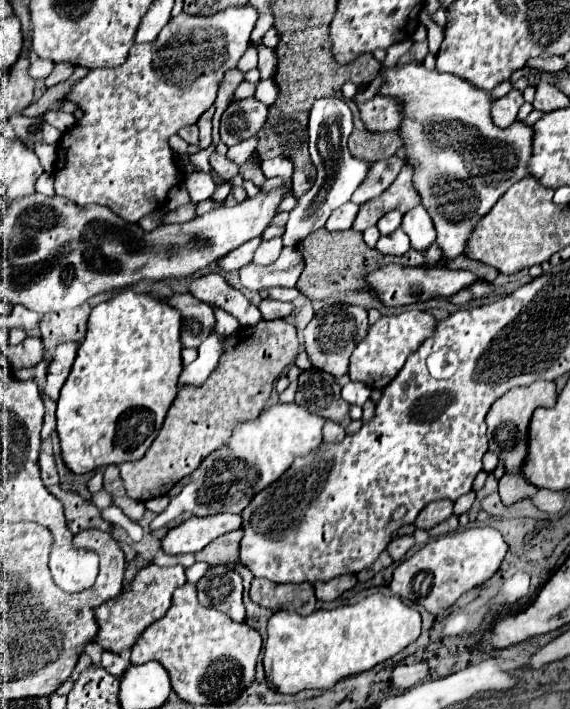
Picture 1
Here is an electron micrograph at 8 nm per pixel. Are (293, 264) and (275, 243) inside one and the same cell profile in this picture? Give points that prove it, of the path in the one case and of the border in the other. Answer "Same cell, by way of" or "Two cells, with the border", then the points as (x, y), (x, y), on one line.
Two cells, with the border (253, 261), (255, 264), (258, 265), (270, 264), (272, 261), (276, 260), (276, 257), (280, 256), (281, 250), (284, 247)

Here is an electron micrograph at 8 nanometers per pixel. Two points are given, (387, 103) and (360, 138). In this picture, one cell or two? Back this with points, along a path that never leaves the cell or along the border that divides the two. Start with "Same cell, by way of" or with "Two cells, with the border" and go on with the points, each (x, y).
Two cells, with the border (359, 112), (361, 120), (366, 124), (367, 130), (370, 133), (373, 133), (374, 135), (380, 135), (380, 133), (385, 132), (398, 131)

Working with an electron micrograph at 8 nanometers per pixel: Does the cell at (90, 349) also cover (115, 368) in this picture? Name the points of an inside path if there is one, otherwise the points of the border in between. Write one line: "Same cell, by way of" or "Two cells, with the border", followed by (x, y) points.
Same cell, by way of (99, 341), (109, 362)

